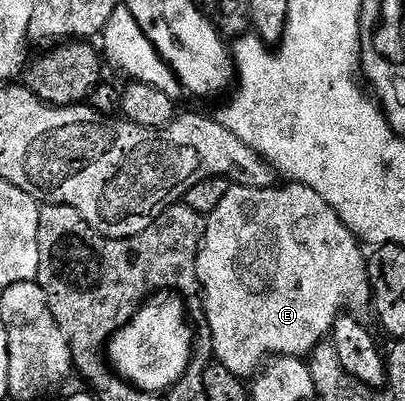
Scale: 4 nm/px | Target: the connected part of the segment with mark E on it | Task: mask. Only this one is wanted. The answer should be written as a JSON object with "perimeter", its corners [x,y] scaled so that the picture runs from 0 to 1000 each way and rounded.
{"perimeter":[[[733,456],[696,459],[672,471],[625,471],[590,461],[570,466],[563,486],[553,486],[543,516],[533,516],[533,526],[523,526],[509,544],[509,584],[496,616],[489,618],[494,743],[499,741],[499,761],[509,768],[509,810],[519,818],[511,823],[528,858],[528,890],[536,908],[563,915],[573,935],[600,945],[625,943],[647,913],[674,893],[753,893],[817,838],[835,791],[847,788],[857,776],[884,776],[874,771],[894,771],[901,761],[906,766],[919,751],[914,686],[906,671],[909,641],[901,628],[894,633],[896,613],[874,589],[874,579],[844,554],[840,536],[830,536],[830,526],[820,526],[820,516],[810,516],[810,506],[800,506],[800,496],[790,496],[790,486],[780,486],[780,476],[770,476],[770,466]]]}

